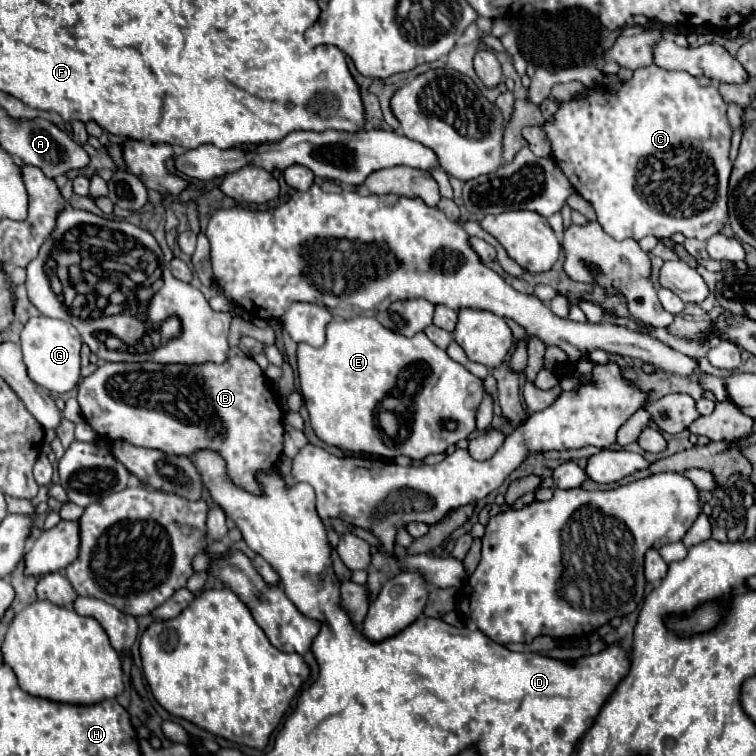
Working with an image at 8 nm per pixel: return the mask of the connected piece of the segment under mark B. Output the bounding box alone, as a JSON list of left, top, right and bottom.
[78,357,284,493]

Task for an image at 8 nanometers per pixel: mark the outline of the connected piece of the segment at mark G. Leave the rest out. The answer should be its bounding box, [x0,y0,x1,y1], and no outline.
[20,317,80,395]

